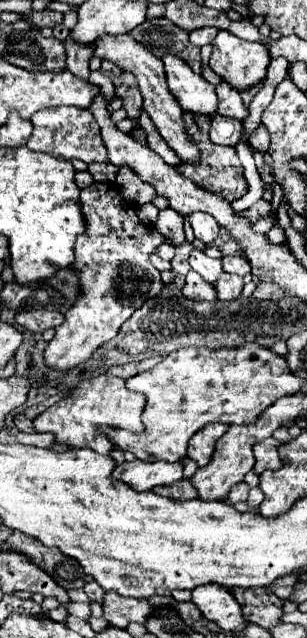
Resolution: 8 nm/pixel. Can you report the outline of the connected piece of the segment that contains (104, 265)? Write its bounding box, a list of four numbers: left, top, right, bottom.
[44,182,166,372]

